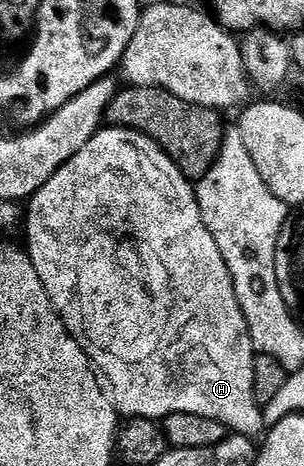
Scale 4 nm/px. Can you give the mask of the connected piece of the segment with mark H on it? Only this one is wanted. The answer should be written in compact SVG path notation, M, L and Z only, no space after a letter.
M110 125L102 128L94 138L87 140L87 148L75 152L75 156L71 156L71 160L67 160L67 164L63 164L59 172L55 172L55 176L51 176L51 180L47 180L47 184L43 184L43 188L39 188L39 192L35 192L28 199L28 206L29 211L26 214L24 211L23 214L23 226L25 222L24 245L27 247L29 259L35 264L35 272L39 272L39 280L43 280L43 288L47 288L47 296L57 309L67 332L85 350L86 356L107 383L108 393L118 415L126 419L154 420L163 420L172 414L203 416L207 420L223 424L226 431L252 439L256 439L266 429L263 408L255 400L253 391L253 341L249 335L247 320L239 308L239 300L235 296L235 284L231 280L227 260L223 260L223 252L219 252L219 244L215 244L215 236L211 236L203 220L196 189L191 185L190 179L185 178L183 172L179 172L179 168L161 151L159 144L151 141L146 134L125 130L122 126Z

